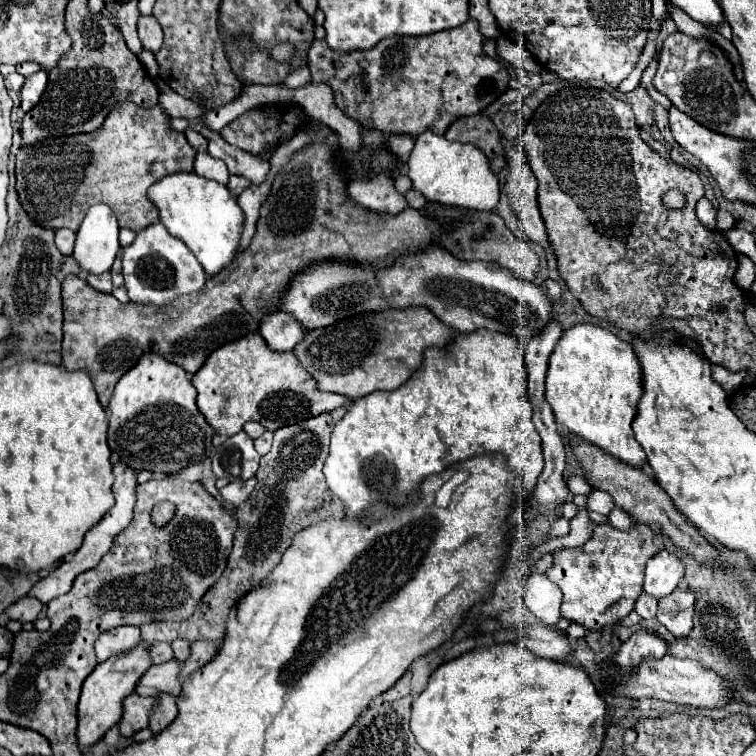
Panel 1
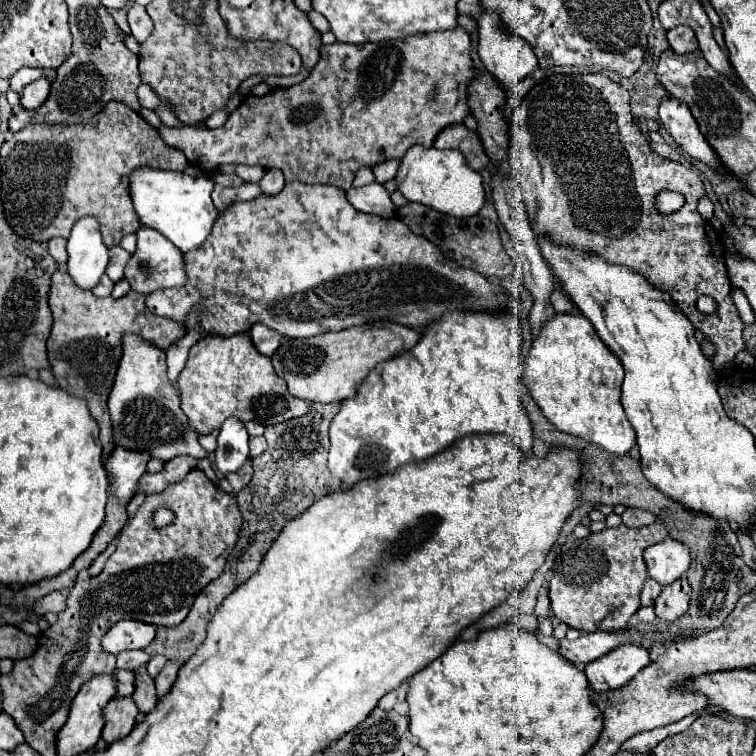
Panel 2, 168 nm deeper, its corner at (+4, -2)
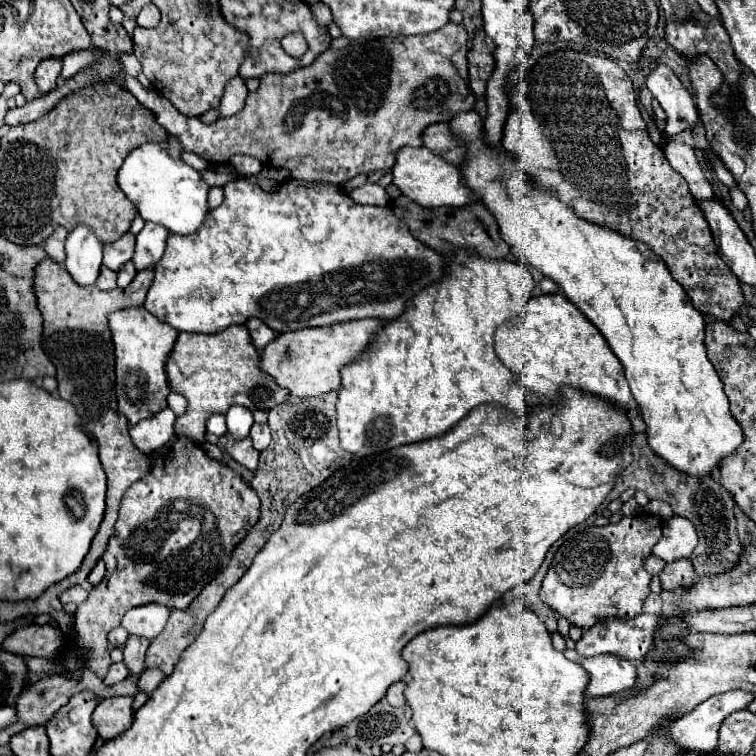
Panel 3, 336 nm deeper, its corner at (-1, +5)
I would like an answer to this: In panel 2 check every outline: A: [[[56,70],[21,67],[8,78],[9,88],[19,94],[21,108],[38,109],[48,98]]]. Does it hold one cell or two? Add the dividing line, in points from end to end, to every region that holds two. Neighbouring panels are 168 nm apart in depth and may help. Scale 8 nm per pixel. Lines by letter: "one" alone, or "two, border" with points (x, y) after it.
A: two, border (50, 81), (45, 76), (41, 76), (32, 80), (19, 94)

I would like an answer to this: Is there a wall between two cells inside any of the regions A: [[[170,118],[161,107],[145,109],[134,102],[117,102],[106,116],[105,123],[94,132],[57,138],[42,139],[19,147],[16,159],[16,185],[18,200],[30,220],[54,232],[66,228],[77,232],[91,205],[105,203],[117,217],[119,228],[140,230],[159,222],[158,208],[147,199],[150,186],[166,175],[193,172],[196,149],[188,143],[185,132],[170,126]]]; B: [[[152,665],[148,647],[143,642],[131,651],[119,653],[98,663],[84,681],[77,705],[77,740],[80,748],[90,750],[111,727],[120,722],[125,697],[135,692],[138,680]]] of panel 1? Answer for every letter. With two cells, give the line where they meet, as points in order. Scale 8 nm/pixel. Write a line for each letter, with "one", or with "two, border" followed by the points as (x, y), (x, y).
A: one
B: one

